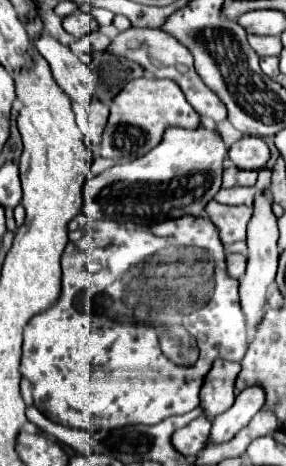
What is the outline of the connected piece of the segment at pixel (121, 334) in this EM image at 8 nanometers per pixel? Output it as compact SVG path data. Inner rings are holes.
M182 215L175 219L167 219L153 225L137 225L127 227L126 224L111 219L97 219L88 221L87 226L79 230L79 238L75 234L69 234L69 242L65 247L65 253L61 257L61 299L53 303L53 307L41 311L41 315L35 315L25 325L25 339L23 339L23 363L21 373L33 383L33 397L35 407L49 417L53 423L77 427L85 431L101 431L101 429L117 429L125 425L155 425L167 417L183 415L199 407L199 391L203 385L205 375L209 373L213 361L217 357L229 359L229 361L241 361L249 341L247 341L247 329L245 329L245 317L239 307L239 281L229 277L227 265L225 265L225 253L223 243L219 239L219 233L215 225L207 217L194 217ZM170 244L187 244L191 247L207 249L215 261L215 281L213 275L205 277L193 277L187 281L181 281L179 297L173 299L155 299L153 293L127 293L125 285L118 281L118 274L122 274L131 267L145 262L153 256L158 248L169 247ZM189 297L201 297L201 333L189 331L191 327L185 321L183 309L179 305ZM149 311L173 311L171 315L181 315L181 325L195 337L199 353L195 355L193 363L181 363L169 361L169 357L163 353L159 343L159 333L155 325L147 319Z

